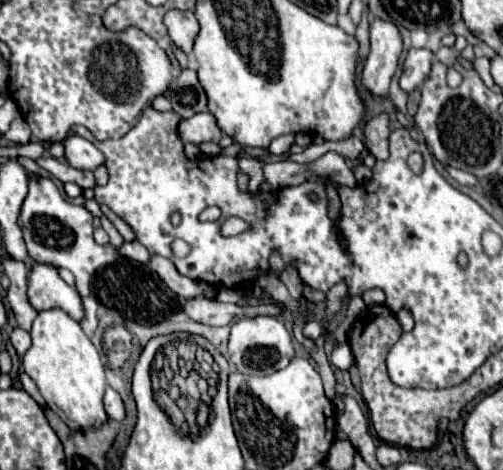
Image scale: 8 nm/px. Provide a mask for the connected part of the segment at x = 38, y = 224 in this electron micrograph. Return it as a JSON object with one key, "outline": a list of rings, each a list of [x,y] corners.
{"outline":[[[29,173],[29,193],[23,201],[19,213],[19,227],[23,229],[27,253],[37,263],[49,263],[53,267],[65,267],[75,275],[77,291],[85,297],[89,295],[89,285],[93,273],[117,259],[117,249],[113,245],[97,245],[93,239],[93,225],[89,221],[91,213],[85,207],[67,203],[55,183],[47,177]]]}

